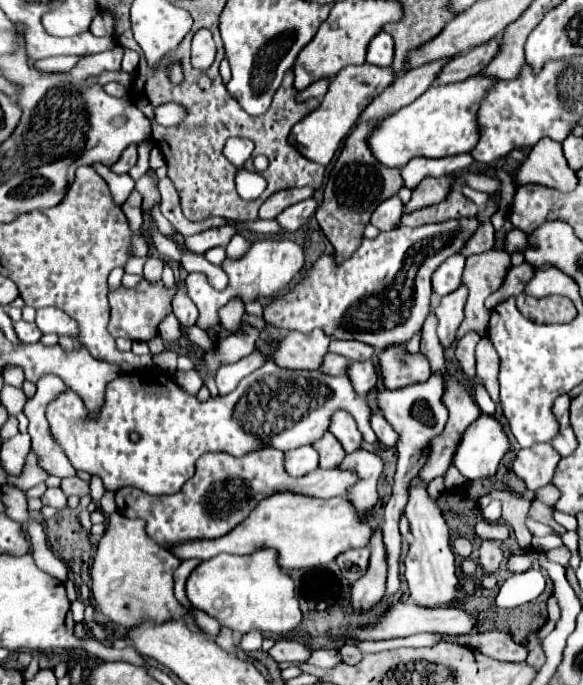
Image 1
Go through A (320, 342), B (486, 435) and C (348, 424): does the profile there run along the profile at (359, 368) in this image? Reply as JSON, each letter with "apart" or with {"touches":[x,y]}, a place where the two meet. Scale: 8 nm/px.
{"A":"apart","B":"apart","C":"apart"}

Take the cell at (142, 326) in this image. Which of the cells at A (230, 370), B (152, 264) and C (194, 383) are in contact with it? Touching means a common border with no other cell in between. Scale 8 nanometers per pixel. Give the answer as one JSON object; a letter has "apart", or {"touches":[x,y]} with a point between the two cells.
{"A":"apart","B":{"touches":[151,279]},"C":"apart"}

